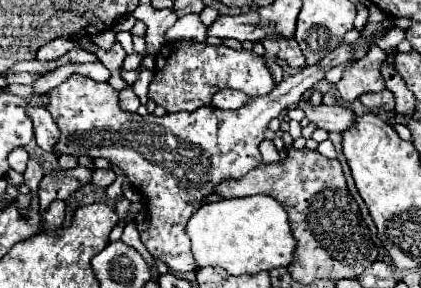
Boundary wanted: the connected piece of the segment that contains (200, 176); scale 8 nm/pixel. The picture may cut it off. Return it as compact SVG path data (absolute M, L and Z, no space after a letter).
M392 20L372 38L360 36L352 44L342 42L336 50L326 54L324 60L314 66L306 66L296 76L284 78L270 94L252 98L242 110L202 106L194 112L176 112L166 116L146 114L142 118L140 114L128 114L120 108L118 92L108 82L94 82L86 76L74 74L64 84L48 92L48 110L52 118L56 118L62 132L56 152L58 156L86 154L90 158L112 160L146 200L150 226L140 234L142 244L154 258L162 260L170 272L192 272L198 268L190 252L190 238L186 234L186 224L192 214L206 204L206 198L214 194L214 188L220 182L242 178L262 162L258 146L264 140L270 120L278 118L288 106L298 104L302 94L320 82L330 68L366 56L370 46L376 44L376 38L394 26L396 22Z

